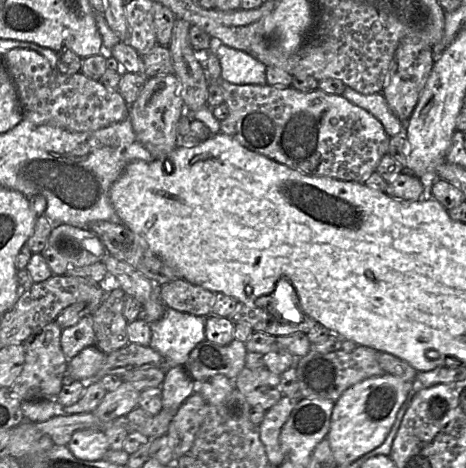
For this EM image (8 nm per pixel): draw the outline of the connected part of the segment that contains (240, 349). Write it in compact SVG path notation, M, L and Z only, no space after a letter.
M205 339L191 351L184 366L196 382L215 375L235 380L246 366L247 352L246 343L236 339L227 345Z

